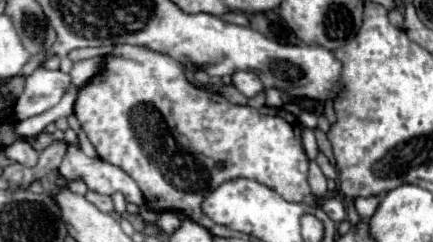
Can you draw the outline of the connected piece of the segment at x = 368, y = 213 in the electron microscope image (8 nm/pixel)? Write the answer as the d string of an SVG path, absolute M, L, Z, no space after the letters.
M372 195L372 197L358 197L358 199L354 201L354 205L356 205L356 211L360 213L360 217L362 217L362 219L370 219L370 217L376 213L378 205L380 205L380 195Z

